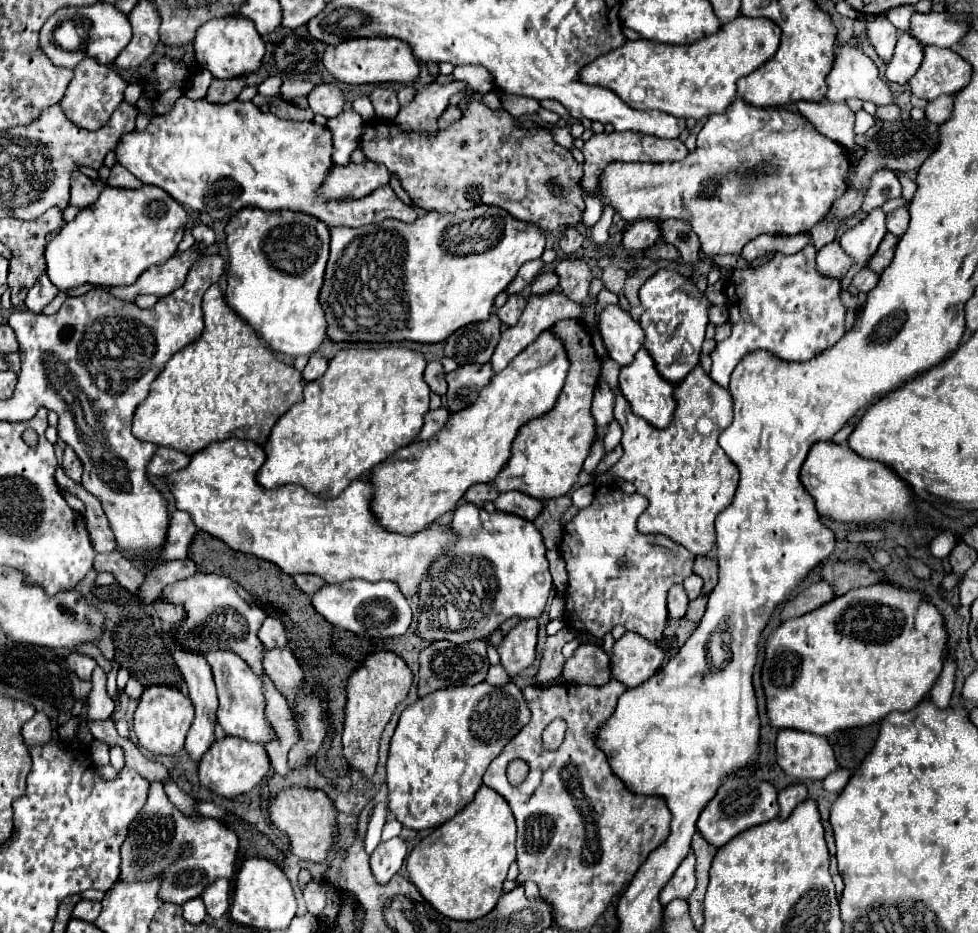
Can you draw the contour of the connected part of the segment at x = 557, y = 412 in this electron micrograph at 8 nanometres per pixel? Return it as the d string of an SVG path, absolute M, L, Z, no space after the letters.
M560 320L554 324L552 332L562 340L570 360L564 388L548 414L542 414L520 428L512 444L512 456L494 480L498 492L518 490L538 500L550 500L568 494L568 490L576 484L582 464L596 438L590 402L600 376L600 360L592 348L590 334L578 320Z

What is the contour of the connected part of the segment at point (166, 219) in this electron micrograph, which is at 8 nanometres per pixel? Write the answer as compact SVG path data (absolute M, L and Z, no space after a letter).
M142 186L138 190L104 188L96 204L84 208L72 222L66 222L60 232L46 246L48 278L60 290L68 290L82 284L94 286L130 286L150 266L164 264L178 250L186 226L184 208L158 186Z

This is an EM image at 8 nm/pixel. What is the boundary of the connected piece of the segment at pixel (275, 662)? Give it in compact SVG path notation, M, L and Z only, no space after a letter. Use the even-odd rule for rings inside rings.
M264 648L262 668L268 678L276 684L276 688L286 696L286 700L294 702L294 696L304 680L304 672L290 648Z

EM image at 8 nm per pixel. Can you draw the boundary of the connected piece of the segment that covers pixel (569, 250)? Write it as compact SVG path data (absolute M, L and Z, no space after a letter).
M570 226L564 230L564 236L560 238L558 246L564 254L574 254L582 246L582 240L584 240L584 236L574 226Z

